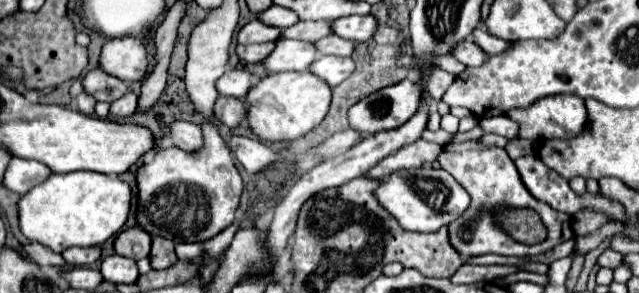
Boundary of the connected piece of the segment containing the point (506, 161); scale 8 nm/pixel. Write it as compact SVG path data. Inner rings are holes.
M476 140L462 142L462 144L446 144L438 154L438 162L446 172L450 172L466 188L466 192L472 198L468 212L464 212L460 218L456 218L456 222L448 224L448 238L460 256L470 258L470 256L482 256L482 254L502 254L502 256L530 258L530 256L552 250L554 246L558 246L560 242L564 242L566 238L570 238L574 234L570 226L562 224L560 214L556 210L552 210L552 206L536 200L528 192L528 188L522 184L522 178L518 176L514 162L508 158L508 154L502 148L486 148L486 146L478 144ZM510 208L534 210L542 218L542 222L548 230L548 238L540 244L528 246L528 244L522 244L522 242L514 240L512 236L508 236L508 232L504 228L500 228L500 224L494 218L502 214L500 210L510 210Z

